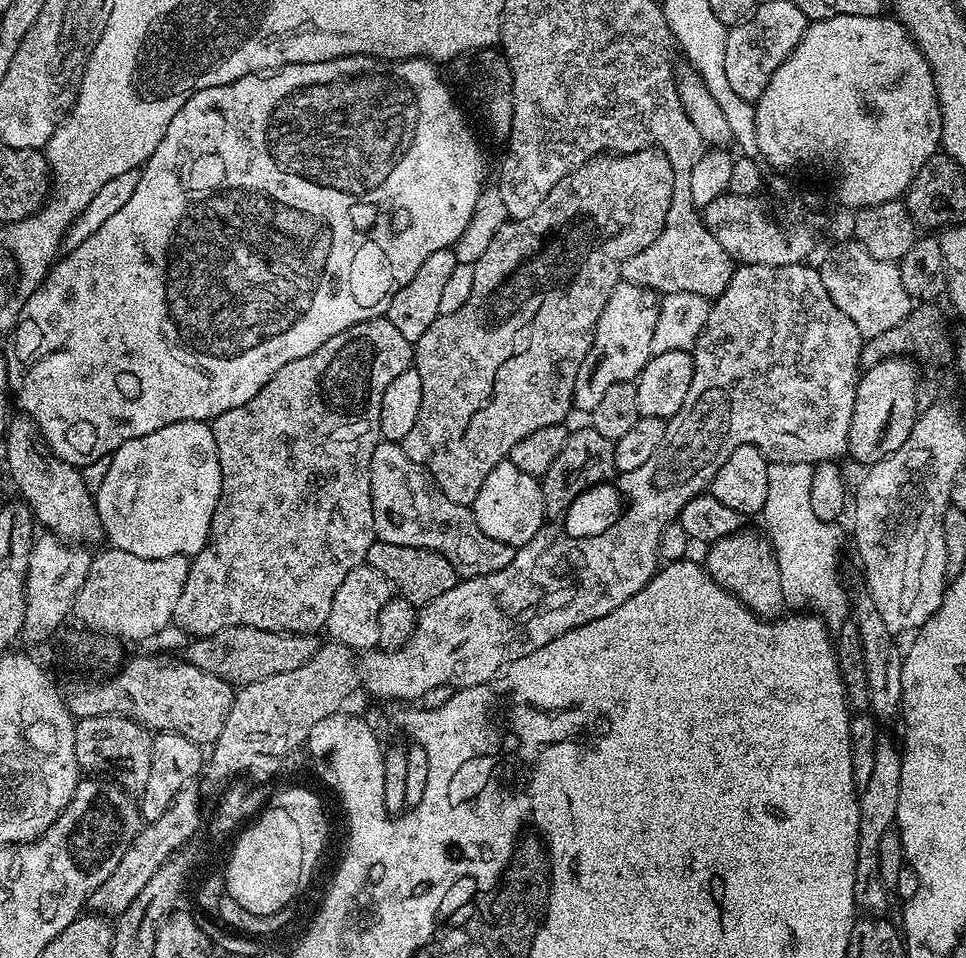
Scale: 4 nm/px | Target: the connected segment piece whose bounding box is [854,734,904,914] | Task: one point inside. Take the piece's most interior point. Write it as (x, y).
(878, 799)

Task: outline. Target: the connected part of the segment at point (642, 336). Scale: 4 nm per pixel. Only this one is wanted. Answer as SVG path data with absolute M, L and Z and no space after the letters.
M621 282L616 285L614 294L610 294L610 302L606 302L606 310L602 310L602 318L598 318L596 337L590 354L586 354L586 362L582 362L578 370L578 382L574 382L572 403L579 411L581 408L584 414L592 413L610 386L635 381L652 359L654 326L658 326L660 302L661 297L643 284Z

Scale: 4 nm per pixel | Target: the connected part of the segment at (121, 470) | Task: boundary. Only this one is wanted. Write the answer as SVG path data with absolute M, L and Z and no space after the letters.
M187 420L186 422L174 422L170 426L162 426L162 430L154 430L154 434L146 434L142 438L134 438L122 446L118 446L118 450L113 452L108 460L106 478L102 481L102 486L94 493L94 499L104 527L104 535L111 547L126 550L126 554L138 554L138 558L170 558L171 556L191 558L202 550L202 546L206 546L221 490L222 466L218 462L218 446L214 442L212 425L203 420Z

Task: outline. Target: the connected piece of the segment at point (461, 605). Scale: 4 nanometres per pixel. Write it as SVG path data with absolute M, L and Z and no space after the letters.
M807 263L787 264L786 266L766 266L765 264L740 264L733 271L730 282L726 286L726 290L722 290L722 294L715 297L711 301L712 309L706 318L706 326L702 326L702 334L696 340L695 348L691 349L692 358L692 381L690 382L690 390L686 390L686 398L684 405L678 410L678 414L674 414L672 419L667 421L664 426L664 437L658 446L658 450L654 450L654 454L650 454L650 459L638 466L638 470L627 473L626 480L629 480L630 487L626 494L634 494L634 496L652 496L648 498L648 510L644 510L646 514L650 512L650 520L646 520L636 536L632 536L628 550L622 552L622 558L616 562L588 562L588 566L580 568L576 574L570 570L554 570L548 568L548 550L544 550L544 536L539 532L534 534L534 538L530 538L530 542L526 542L523 546L516 549L514 558L510 562L510 566L506 566L506 570L498 570L494 574L486 574L485 576L470 576L461 579L454 586L454 590L446 590L446 594L442 594L439 598L434 598L434 602L423 605L419 609L416 617L416 629L414 634L402 645L401 648L393 648L391 650L372 650L367 653L368 656L359 661L360 679L362 688L365 688L372 696L381 696L384 700L408 700L404 702L419 701L422 694L426 694L426 690L434 690L434 686L450 686L453 690L461 688L469 688L470 686L478 686L496 679L514 662L518 662L518 658L526 658L526 654L534 654L534 650L538 650L541 646L546 646L546 642L554 642L554 638L558 638L562 634L566 634L572 628L577 628L583 624L594 622L598 618L606 618L606 614L610 614L610 610L618 610L618 606L622 606L622 602L626 602L634 594L638 594L638 590L642 590L642 586L646 586L652 577L658 571L658 542L662 538L662 530L668 523L675 521L679 517L682 506L686 506L686 502L690 502L690 498L707 493L712 487L712 479L714 474L718 474L719 468L726 463L726 458L730 458L730 454L734 454L734 450L738 450L738 446L746 446L752 444L760 450L763 456L767 456L773 464L811 464L818 465L824 461L839 461L848 451L848 439L850 438L850 418L854 418L854 402L856 401L856 384L861 378L862 369L860 367L860 355L864 349L865 336L858 330L858 326L854 326L854 322L850 322L850 318L846 318L846 314L842 314L842 310L838 310L838 306L834 306L834 298L830 298L830 294L826 290L826 286L822 286L822 278L819 271L815 267L808 268Z

